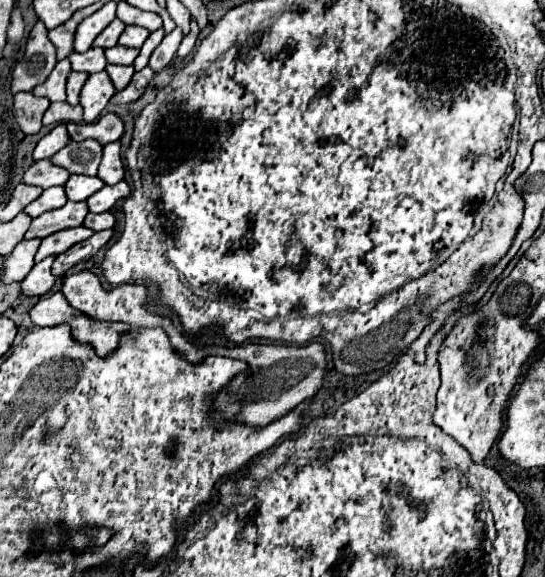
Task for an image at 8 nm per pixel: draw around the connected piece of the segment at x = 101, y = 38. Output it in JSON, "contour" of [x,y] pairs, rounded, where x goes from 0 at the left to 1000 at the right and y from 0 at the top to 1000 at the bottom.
{"contour":[[[211,31],[211,35],[174,66],[171,80],[182,80],[182,83],[204,83],[204,80],[211,80],[226,52],[229,52],[229,42],[226,42],[218,31]]]}

